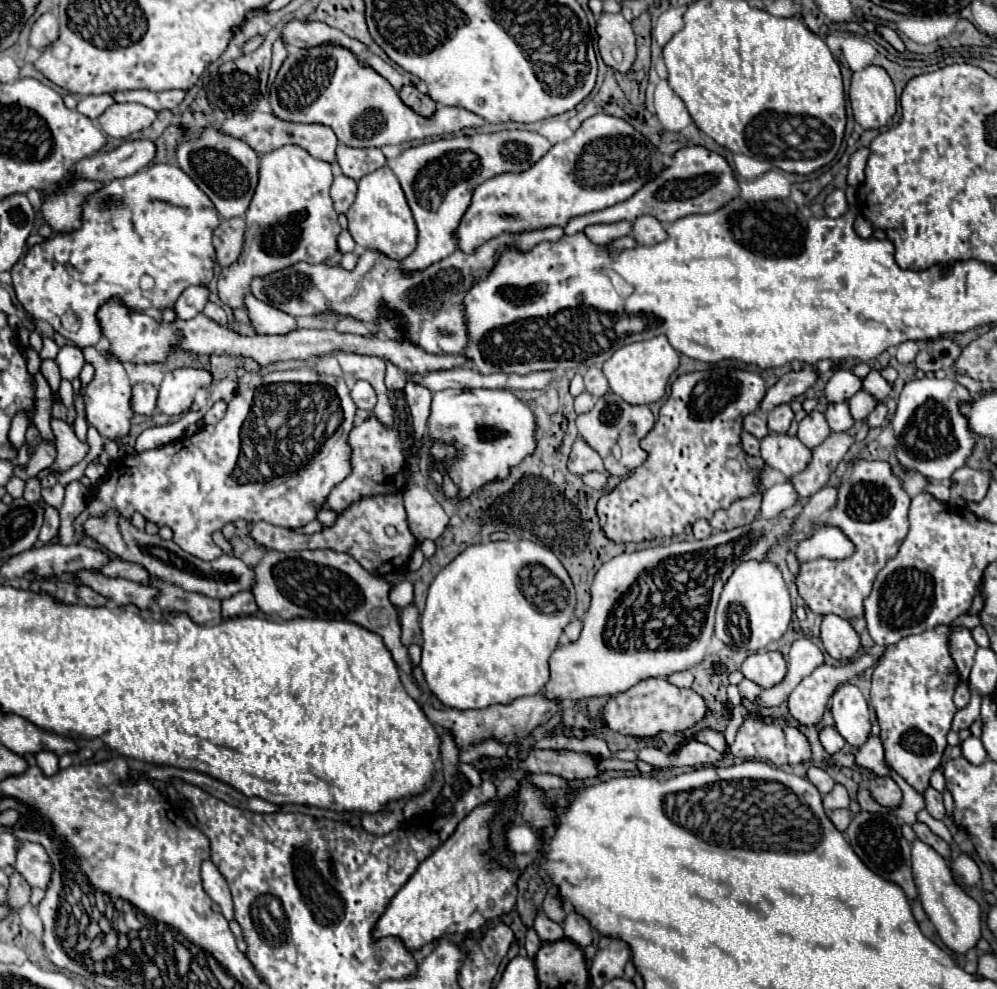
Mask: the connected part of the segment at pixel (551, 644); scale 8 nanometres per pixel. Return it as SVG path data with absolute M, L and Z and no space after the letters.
M497 541L497 543L485 543L485 545L473 545L467 547L459 557L455 557L431 583L429 593L427 593L427 603L421 613L421 631L423 631L423 657L421 657L421 669L425 675L425 681L429 685L429 691L445 705L453 709L485 709L497 703L511 703L517 697L525 695L535 695L541 691L549 679L549 657L553 649L559 643L559 637L563 629L569 625L571 617L575 611L575 589L573 583L561 565L561 561L555 557L553 551L531 543L531 541Z

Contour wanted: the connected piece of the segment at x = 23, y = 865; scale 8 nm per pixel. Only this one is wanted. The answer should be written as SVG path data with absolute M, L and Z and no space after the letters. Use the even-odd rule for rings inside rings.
M23 841L17 853L15 869L29 881L31 887L39 887L45 891L47 883L51 883L51 859L39 843Z

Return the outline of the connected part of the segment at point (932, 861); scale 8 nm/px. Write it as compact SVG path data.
M915 839L913 841L913 851L911 851L911 861L913 861L913 877L915 885L919 891L919 901L929 915L931 923L935 925L941 941L955 953L967 955L969 949L977 947L977 941L981 939L981 917L979 917L979 905L961 889L955 885L951 869L947 861L927 843Z

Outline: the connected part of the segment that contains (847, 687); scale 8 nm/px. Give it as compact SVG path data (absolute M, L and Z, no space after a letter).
M851 683L839 685L831 697L831 713L837 731L849 745L861 747L867 741L871 733L869 707L859 687Z

